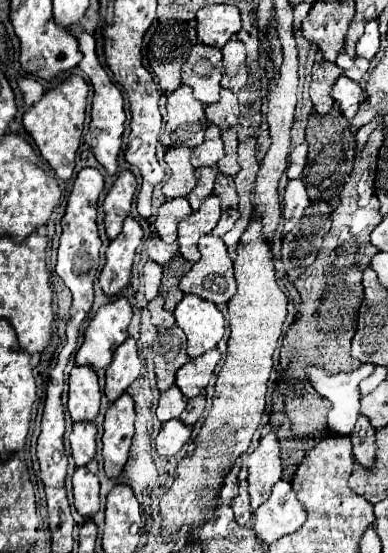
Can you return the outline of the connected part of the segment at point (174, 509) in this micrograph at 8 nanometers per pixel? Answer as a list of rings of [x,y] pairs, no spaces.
[[[255,215],[251,217],[251,223],[237,245],[235,279],[237,295],[227,303],[231,327],[229,349],[215,381],[213,407],[207,413],[199,435],[195,437],[193,455],[187,455],[179,461],[175,483],[161,499],[165,537],[175,535],[181,525],[199,527],[213,517],[223,479],[237,457],[249,449],[251,437],[257,431],[265,411],[265,393],[273,365],[273,351],[287,317],[287,297],[275,281],[271,245],[261,233],[261,223]]]

